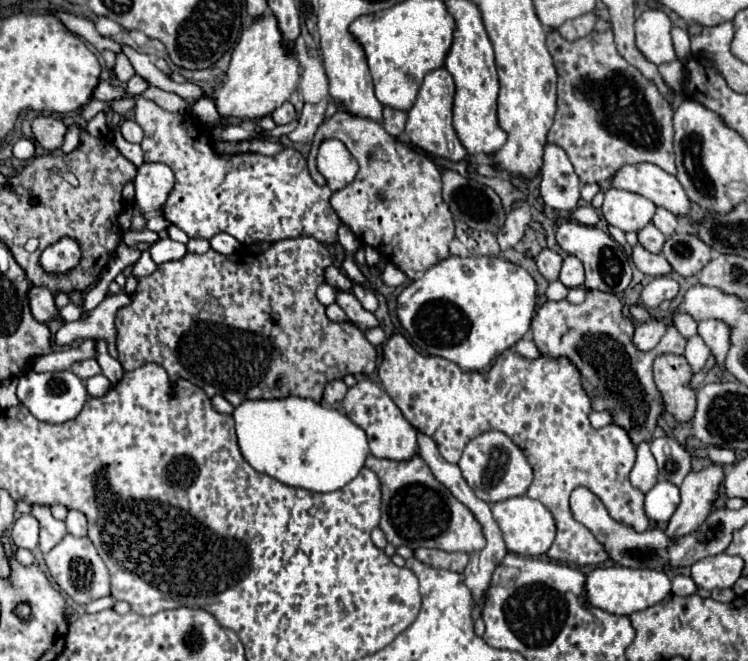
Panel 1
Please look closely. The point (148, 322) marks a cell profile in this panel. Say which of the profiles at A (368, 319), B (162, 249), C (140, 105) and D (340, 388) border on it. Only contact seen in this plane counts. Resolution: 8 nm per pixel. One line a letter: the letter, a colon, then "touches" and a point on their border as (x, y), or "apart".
A: touches (357, 326)
B: touches (172, 259)
C: touches (303, 235)
D: touches (324, 387)

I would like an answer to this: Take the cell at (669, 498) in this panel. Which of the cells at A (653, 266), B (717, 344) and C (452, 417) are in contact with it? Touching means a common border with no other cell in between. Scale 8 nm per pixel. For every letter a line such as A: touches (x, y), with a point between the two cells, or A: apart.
A: apart
B: apart
C: touches (644, 509)

